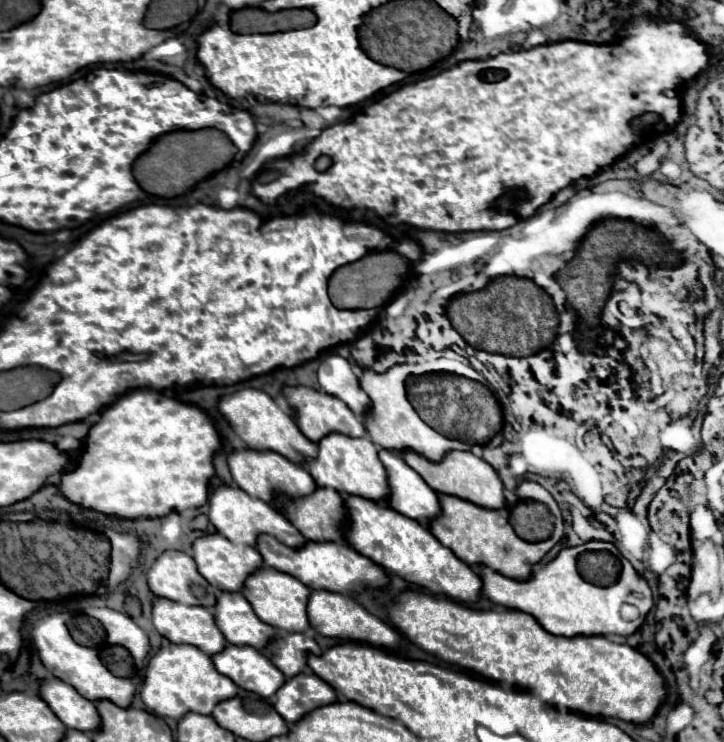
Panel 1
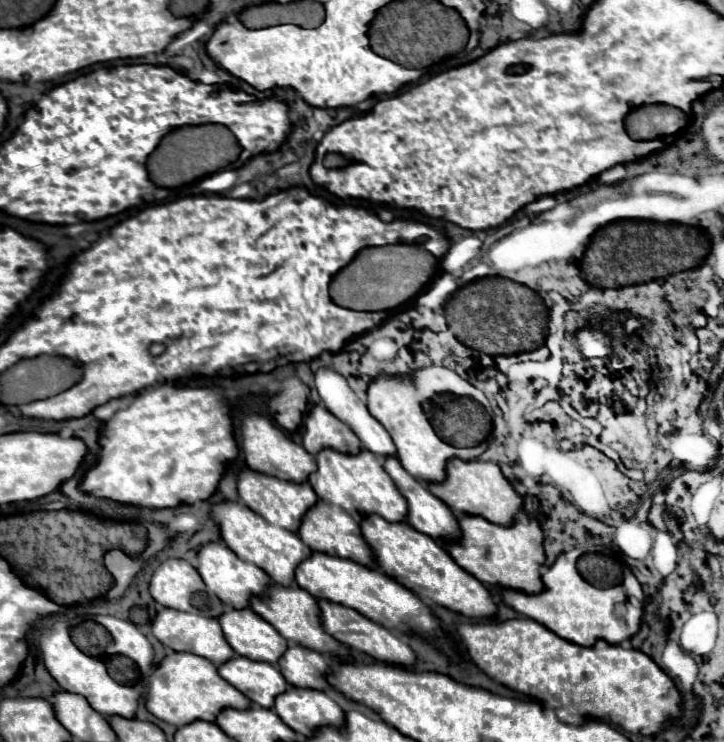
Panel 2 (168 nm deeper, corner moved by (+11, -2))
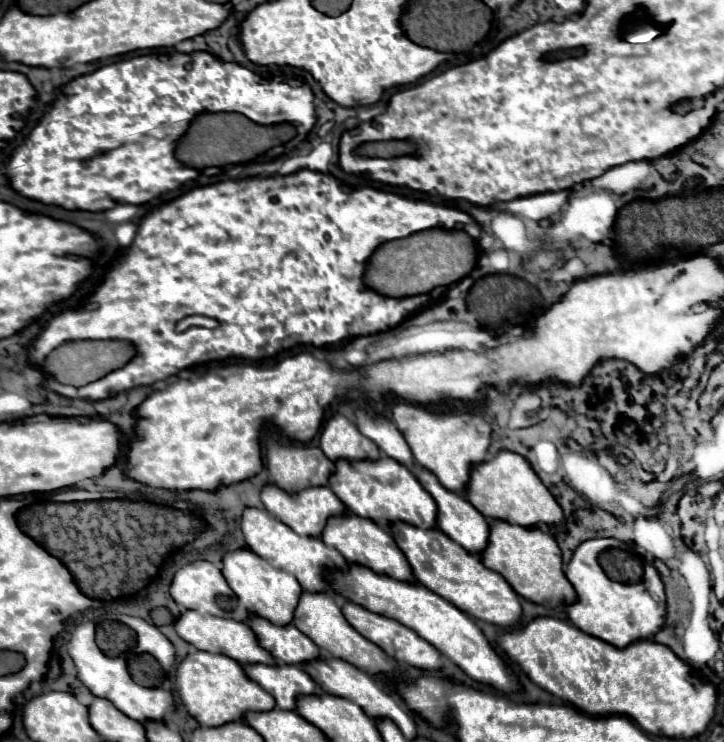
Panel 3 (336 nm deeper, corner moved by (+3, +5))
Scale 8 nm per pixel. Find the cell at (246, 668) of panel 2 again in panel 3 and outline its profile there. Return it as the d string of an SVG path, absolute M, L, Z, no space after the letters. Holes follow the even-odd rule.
M250 664L244 666L244 670L254 682L258 682L268 694L272 694L276 706L284 710L294 710L298 696L320 692L318 684L312 684L312 678L300 666Z

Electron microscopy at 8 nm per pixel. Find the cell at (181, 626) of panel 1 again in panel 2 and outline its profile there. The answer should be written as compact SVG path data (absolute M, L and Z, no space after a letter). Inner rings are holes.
M160 607L150 625L152 625L152 635L162 645L166 645L174 651L186 651L186 653L192 653L192 655L200 655L200 657L206 657L212 663L224 663L224 659L230 659L234 655L232 647L228 647L228 643L224 643L224 635L220 635L220 623L214 617L182 613L182 611L176 611L176 609Z

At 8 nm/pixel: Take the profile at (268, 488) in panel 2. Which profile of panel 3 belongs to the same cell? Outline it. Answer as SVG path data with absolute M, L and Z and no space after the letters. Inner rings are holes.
M268 484L262 490L262 502L270 514L274 514L278 520L282 520L286 526L290 526L296 534L300 536L314 536L320 538L320 532L324 530L324 524L332 516L340 516L340 512L348 512L346 506L340 502L340 498L328 488L328 486L318 486L318 488L306 488L298 494L288 494L280 490L276 484Z

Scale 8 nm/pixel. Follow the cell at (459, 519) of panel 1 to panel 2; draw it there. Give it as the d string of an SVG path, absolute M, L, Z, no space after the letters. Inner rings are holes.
M464 515L458 519L460 525L460 537L448 541L446 551L452 555L452 559L470 575L474 575L478 581L502 587L502 589L516 589L522 593L540 593L542 581L540 581L540 565L544 563L544 547L542 539L544 533L536 521L536 517L528 517L526 523L514 523L514 525L496 525L486 521L484 517L476 515Z

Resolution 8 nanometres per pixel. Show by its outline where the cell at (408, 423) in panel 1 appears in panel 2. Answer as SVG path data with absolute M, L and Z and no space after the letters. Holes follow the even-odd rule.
M378 375L368 391L366 391L366 401L368 401L368 411L384 425L384 429L390 433L394 445L396 445L396 459L402 463L402 467L416 479L420 481L434 481L440 483L446 473L446 461L452 457L460 459L476 459L486 451L486 443L480 443L470 449L458 449L448 443L444 443L432 429L426 411L420 407L420 397L414 387L412 375Z

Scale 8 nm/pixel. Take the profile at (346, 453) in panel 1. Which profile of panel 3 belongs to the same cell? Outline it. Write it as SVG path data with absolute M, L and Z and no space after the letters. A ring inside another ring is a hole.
M382 456L374 462L338 460L336 472L330 476L328 486L350 508L352 514L360 518L370 518L380 526L390 526L392 522L406 522L418 528L436 526L436 504L432 504L432 496L428 496L428 492L420 488L420 482L416 480L416 476L412 476L410 468L388 456Z

